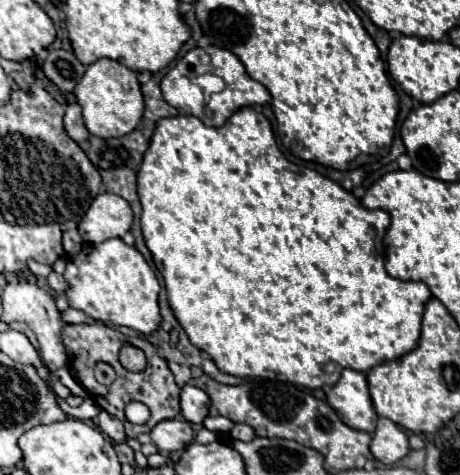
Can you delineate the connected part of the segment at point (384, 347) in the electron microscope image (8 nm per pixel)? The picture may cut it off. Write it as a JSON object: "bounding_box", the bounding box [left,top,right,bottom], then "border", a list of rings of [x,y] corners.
{"bounding_box":[137,108,431,388],"border":[[[253,108],[237,110],[221,128],[209,128],[197,116],[175,116],[159,120],[137,174],[137,192],[143,204],[141,228],[145,244],[151,250],[153,262],[163,266],[165,290],[171,310],[187,332],[189,340],[199,350],[207,352],[221,372],[239,378],[277,381],[283,378],[297,386],[321,388],[325,384],[335,384],[345,368],[369,372],[373,366],[397,360],[417,348],[421,336],[421,318],[425,312],[425,302],[431,298],[431,290],[423,282],[403,282],[391,278],[385,272],[381,240],[389,228],[389,214],[383,210],[367,210],[341,184],[321,176],[311,168],[289,162],[275,142],[271,122]]]}

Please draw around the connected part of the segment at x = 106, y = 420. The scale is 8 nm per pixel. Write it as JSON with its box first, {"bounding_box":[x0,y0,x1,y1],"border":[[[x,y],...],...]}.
{"bounding_box":[97,410,127,442],"border":[[[101,410],[101,414],[97,416],[97,426],[113,440],[113,442],[125,442],[127,436],[125,436],[125,430],[121,426],[121,422],[117,418],[113,418],[111,414],[107,414],[105,410]]]}

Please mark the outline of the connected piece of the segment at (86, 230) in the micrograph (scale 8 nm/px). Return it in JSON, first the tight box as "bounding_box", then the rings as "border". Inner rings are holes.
{"bounding_box":[79,192,133,244],"border":[[[103,192],[91,202],[79,224],[79,232],[85,242],[99,244],[109,238],[121,238],[129,232],[131,224],[133,212],[129,202],[113,192]]]}

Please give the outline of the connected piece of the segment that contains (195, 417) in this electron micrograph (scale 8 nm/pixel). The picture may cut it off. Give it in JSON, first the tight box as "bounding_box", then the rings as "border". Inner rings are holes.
{"bounding_box":[181,386,209,424],"border":[[[197,386],[181,388],[181,414],[191,424],[203,424],[209,416],[209,394]]]}

